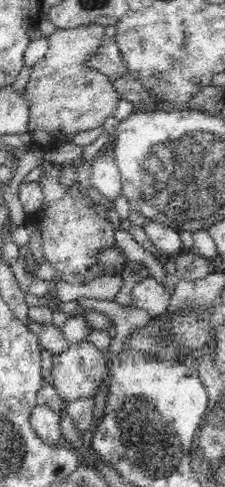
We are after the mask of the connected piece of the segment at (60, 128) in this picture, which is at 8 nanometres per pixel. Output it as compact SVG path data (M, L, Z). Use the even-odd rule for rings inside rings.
M94 22L56 28L47 37L46 55L31 67L30 79L24 88L24 95L30 101L29 135L40 129L50 136L46 145L64 145L70 143L70 137L77 131L99 127L105 117L114 116L117 102L121 99L118 90L108 76L85 65L90 53L94 53L105 36L104 28Z

